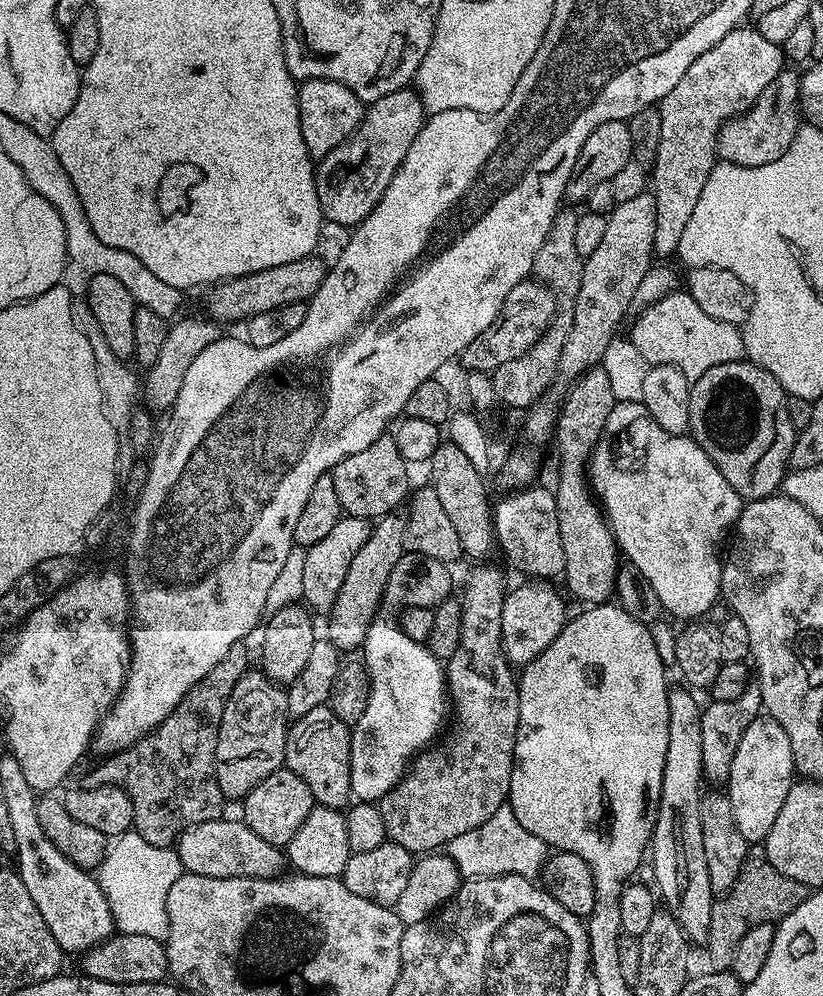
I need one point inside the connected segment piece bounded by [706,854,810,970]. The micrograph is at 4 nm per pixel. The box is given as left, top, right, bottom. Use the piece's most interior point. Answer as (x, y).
(760, 895)

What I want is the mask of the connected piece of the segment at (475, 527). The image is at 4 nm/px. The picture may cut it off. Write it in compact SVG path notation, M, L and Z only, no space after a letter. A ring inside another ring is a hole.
M442 442L438 446L430 461L431 468L430 487L438 494L442 507L445 508L454 526L454 531L458 533L461 553L476 560L472 562L487 561L484 559L492 551L495 553L498 545L493 524L493 505L490 502L488 504L488 496L484 493L485 477L478 470L474 470L470 458L466 458L466 454L462 454L462 450L458 450L458 446L451 442Z

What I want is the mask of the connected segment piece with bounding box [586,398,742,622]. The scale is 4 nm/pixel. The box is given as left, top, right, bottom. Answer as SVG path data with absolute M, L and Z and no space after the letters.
M621 399L614 406L614 410L610 410L610 418L606 418L606 426L598 438L596 448L592 451L591 460L586 465L586 475L595 499L604 513L604 518L616 536L616 547L620 549L623 559L639 572L641 581L654 586L654 594L658 594L664 612L667 615L677 616L678 619L684 620L683 622L692 622L697 618L707 617L704 615L715 606L716 600L718 604L721 599L722 548L720 552L720 543L724 540L724 531L727 528L729 531L740 517L742 498L736 493L734 486L730 486L730 482L726 482L726 478L722 478L722 470L718 470L718 466L714 466L714 462L710 462L706 450L702 450L702 446L698 446L691 435L671 436L666 430L662 430L662 426L658 426L658 422L654 422L654 418L650 418L650 410L646 410L646 406L639 399Z

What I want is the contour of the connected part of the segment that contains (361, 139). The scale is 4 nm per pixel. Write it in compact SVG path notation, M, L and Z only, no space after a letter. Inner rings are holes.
M412 86L399 88L394 90L394 94L386 94L382 98L371 101L367 105L364 119L360 121L355 132L346 137L338 146L334 146L334 150L330 150L330 154L319 157L314 168L316 189L320 209L329 225L341 224L345 230L351 230L371 214L374 206L378 206L382 194L386 194L394 174L402 166L414 138L422 130L425 119L424 103L420 101L419 91Z

